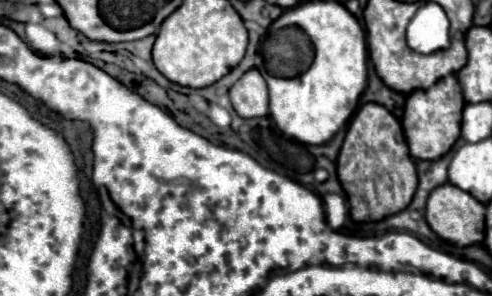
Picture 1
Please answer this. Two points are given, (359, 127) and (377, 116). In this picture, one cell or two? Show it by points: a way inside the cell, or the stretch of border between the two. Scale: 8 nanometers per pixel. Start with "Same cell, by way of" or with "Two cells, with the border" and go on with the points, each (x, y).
Same cell, by way of (369, 129)

